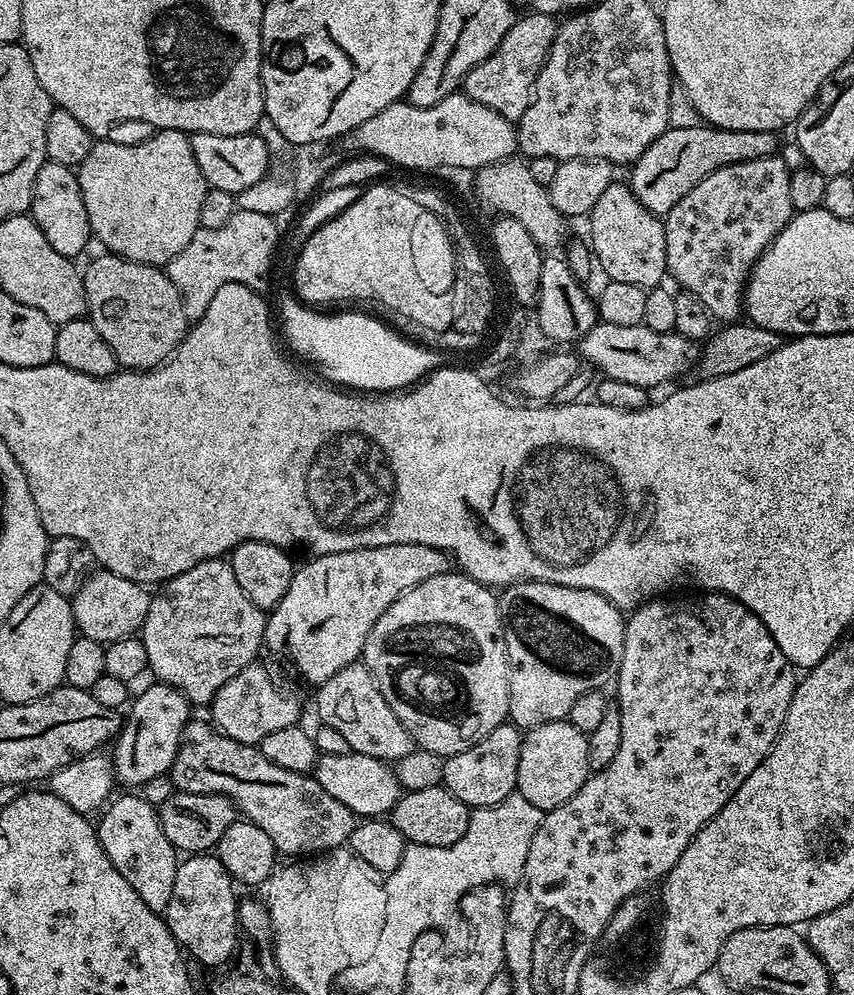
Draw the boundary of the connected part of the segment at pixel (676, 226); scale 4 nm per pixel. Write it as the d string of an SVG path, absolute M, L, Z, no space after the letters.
M779 155L758 158L750 162L738 162L730 166L722 166L722 170L714 170L714 174L706 174L706 178L702 178L702 182L698 182L698 186L694 186L694 190L690 190L690 194L686 194L686 198L682 198L678 201L674 206L674 210L668 212L664 220L664 233L666 234L666 266L668 267L667 275L669 277L673 276L673 278L680 283L679 287L683 289L683 291L694 294L694 298L698 298L698 302L702 302L702 306L706 306L706 310L712 315L713 321L736 322L741 319L742 313L744 312L744 289L748 287L748 275L752 273L752 268L758 262L758 258L774 242L774 238L777 234L792 221L794 209L790 202L791 177L791 171L786 166L786 162Z

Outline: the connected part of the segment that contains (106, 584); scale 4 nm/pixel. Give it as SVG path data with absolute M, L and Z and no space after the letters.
M96 570L85 575L71 601L77 633L86 638L94 638L94 642L107 646L115 640L139 633L144 626L146 610L152 596L143 584L135 584L113 572Z

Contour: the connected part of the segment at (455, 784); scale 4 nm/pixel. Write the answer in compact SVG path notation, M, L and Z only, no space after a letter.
M511 722L500 724L486 738L482 738L474 746L462 750L462 754L454 754L444 760L443 787L458 798L469 810L474 808L492 808L498 802L502 802L507 796L516 792L516 779L518 778L518 758L520 757L521 729Z

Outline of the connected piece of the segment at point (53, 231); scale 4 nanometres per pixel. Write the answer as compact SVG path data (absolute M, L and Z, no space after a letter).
M48 160L38 170L38 178L34 178L34 194L30 215L33 222L46 234L46 242L58 250L58 254L69 258L76 255L93 239L90 218L86 214L86 202L82 202L82 186L80 177L73 169L62 166L58 162Z

